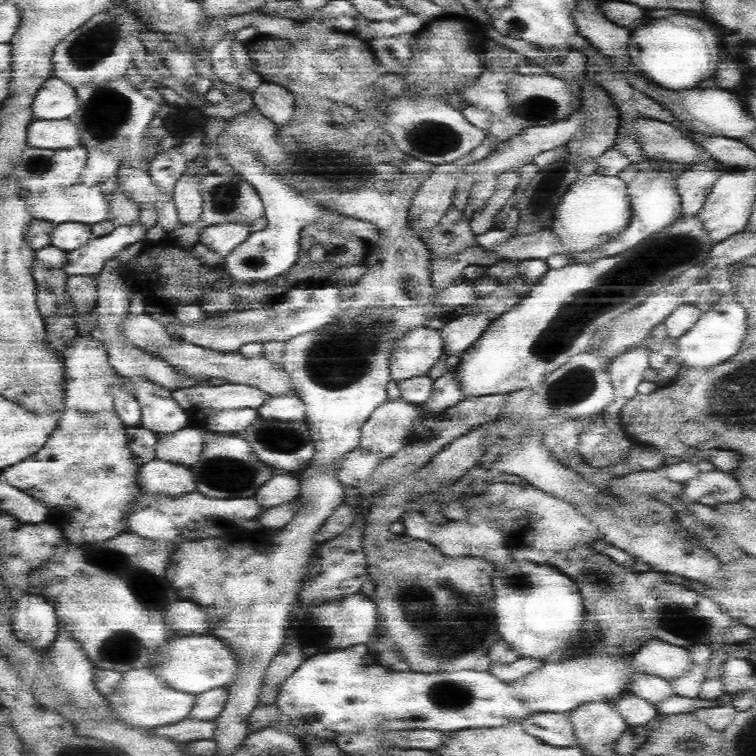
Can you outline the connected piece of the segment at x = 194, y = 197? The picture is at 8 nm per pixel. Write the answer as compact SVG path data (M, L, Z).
M182 175L172 190L172 199L182 226L194 226L202 220L203 200L194 175Z

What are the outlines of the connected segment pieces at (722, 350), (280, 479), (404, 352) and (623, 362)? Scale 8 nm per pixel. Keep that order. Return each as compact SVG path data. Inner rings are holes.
M722 302L722 304L716 304L714 310L701 315L702 318L699 318L688 332L678 337L678 344L684 350L679 358L681 364L686 364L686 366L712 366L712 364L724 362L724 360L732 358L734 354L738 354L740 346L746 338L746 332L748 332L748 326L746 326L748 318L746 318L744 308Z
M274 474L255 492L255 497L262 505L273 507L298 497L300 486L299 478L294 478L290 474Z
M412 329L393 346L389 362L391 377L399 383L424 376L444 354L444 343L438 329Z
M640 346L616 357L616 360L608 366L607 373L615 390L614 402L606 412L608 416L616 418L614 414L620 412L621 408L625 407L634 396L638 396L638 386L644 382L642 376L646 368L650 368L648 358L650 358L650 350Z

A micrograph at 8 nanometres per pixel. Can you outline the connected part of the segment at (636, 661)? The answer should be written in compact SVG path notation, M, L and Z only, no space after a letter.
M656 638L648 640L630 660L636 670L666 679L678 676L690 664L688 650Z

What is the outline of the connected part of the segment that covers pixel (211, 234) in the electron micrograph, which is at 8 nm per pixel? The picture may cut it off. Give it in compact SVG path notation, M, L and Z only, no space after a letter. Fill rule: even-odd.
M262 218L250 226L241 224L204 226L199 236L199 243L203 244L210 252L226 258L228 254L234 252L234 248L238 248L250 236L250 233L264 230L267 223L268 219Z

